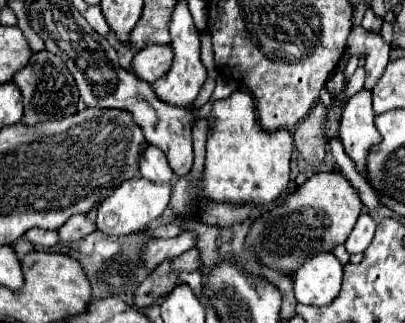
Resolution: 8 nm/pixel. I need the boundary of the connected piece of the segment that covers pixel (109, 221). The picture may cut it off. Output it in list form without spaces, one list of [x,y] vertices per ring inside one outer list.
[[[143,177],[127,179],[99,205],[97,227],[105,235],[137,233],[167,209],[169,199],[171,199],[171,183],[151,183]]]

